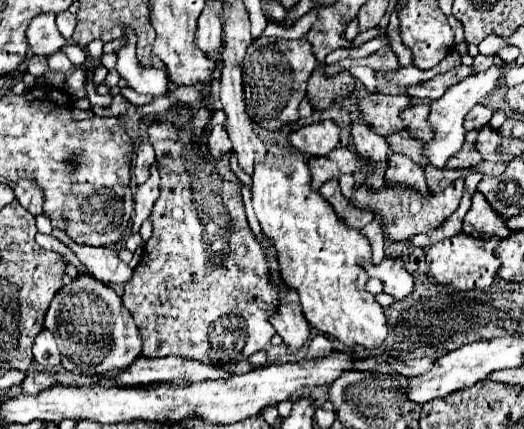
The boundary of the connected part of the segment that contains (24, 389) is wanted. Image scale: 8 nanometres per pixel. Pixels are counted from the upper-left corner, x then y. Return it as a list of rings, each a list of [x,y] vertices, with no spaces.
[[[33,372],[27,374],[27,378],[21,384],[21,394],[29,396],[29,394],[39,394],[43,388],[49,388],[51,384],[55,384],[53,374],[49,372]]]

